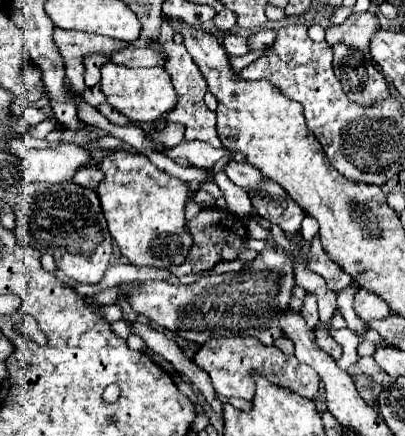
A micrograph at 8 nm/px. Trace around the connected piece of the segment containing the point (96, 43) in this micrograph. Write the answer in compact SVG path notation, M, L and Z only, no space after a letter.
M54 29L54 43L64 57L66 63L66 77L70 79L76 93L84 91L84 65L82 59L88 53L118 53L126 47L132 47L128 43L122 43L118 39L102 37L102 35L90 35L90 33L70 33L62 29Z

